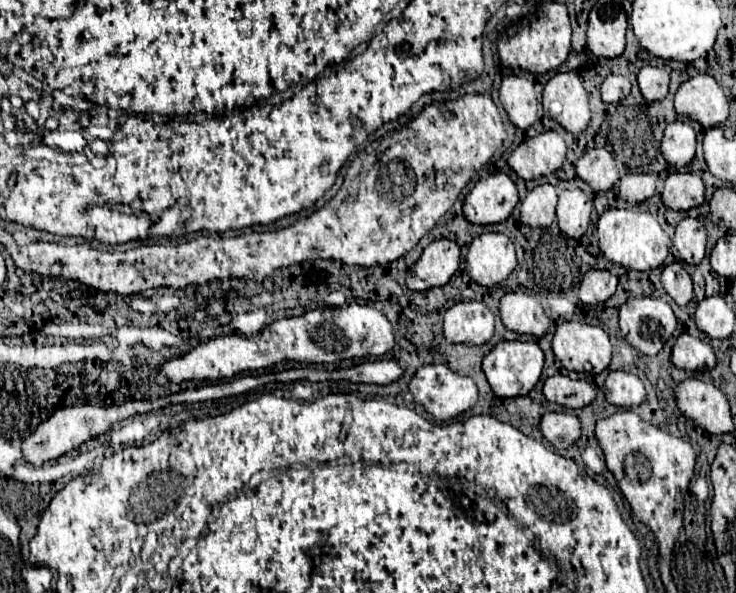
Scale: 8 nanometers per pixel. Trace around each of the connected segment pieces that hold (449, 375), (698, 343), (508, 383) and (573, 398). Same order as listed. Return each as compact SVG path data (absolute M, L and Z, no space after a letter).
M423 365L415 371L409 383L409 391L417 405L421 405L429 415L433 415L437 421L449 421L457 417L459 413L471 409L477 403L477 387L473 379L461 377L455 371L451 371L445 365Z
M683 333L671 349L671 363L685 371L705 371L715 367L715 353L709 343Z
M501 341L491 349L489 355L485 355L483 371L495 395L519 397L519 395L527 395L539 381L543 371L543 359L545 357L541 347L533 341Z
M561 373L545 379L543 395L551 403L559 403L563 407L581 409L595 399L595 385L583 379L569 379Z

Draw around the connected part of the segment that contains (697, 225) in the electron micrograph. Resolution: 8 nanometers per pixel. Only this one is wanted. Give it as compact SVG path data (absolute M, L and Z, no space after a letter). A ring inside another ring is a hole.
M685 217L679 221L673 237L673 245L677 247L679 257L689 265L699 265L705 257L707 233L699 219Z

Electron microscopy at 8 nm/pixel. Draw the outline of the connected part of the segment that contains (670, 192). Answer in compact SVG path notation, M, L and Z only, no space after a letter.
M671 173L665 179L665 189L661 201L665 207L675 211L687 211L699 207L705 201L705 187L699 175L695 173Z

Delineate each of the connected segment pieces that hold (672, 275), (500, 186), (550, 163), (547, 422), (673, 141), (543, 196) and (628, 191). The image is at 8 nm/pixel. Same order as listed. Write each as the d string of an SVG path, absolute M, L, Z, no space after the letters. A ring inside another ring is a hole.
M671 263L661 273L661 283L667 295L679 305L687 305L693 297L693 281L681 263Z
M493 173L485 179L479 179L467 193L463 201L463 215L475 225L501 223L511 215L517 201L517 187L509 175Z
M543 131L525 139L515 151L509 153L509 167L525 181L537 179L557 171L565 161L567 145L555 131Z
M545 413L541 417L543 437L559 451L565 451L581 437L581 423L569 413Z
M677 119L665 127L661 139L661 153L669 165L673 167L687 165L695 157L695 145L697 145L697 135L691 125Z
M549 183L537 185L521 201L519 221L529 227L549 227L555 221L555 207L557 207L555 187Z
M631 173L625 175L619 183L619 195L631 205L643 203L655 193L655 175L645 175L645 173Z

